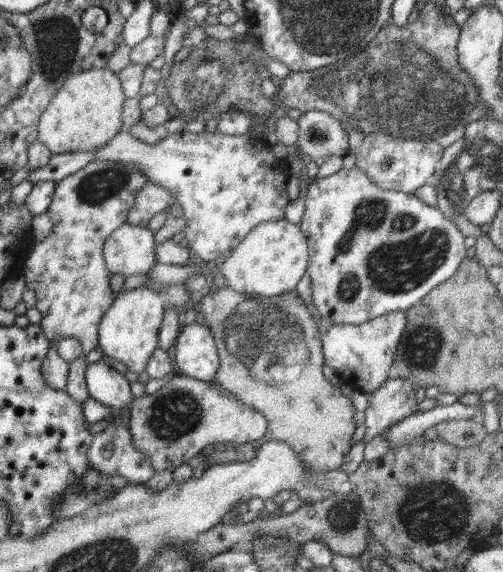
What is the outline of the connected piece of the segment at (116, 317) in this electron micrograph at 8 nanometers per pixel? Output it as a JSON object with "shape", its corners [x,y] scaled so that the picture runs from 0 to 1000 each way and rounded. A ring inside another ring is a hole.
{"shape":[[[280,500],[231,512],[217,542],[203,552],[195,577],[195,605],[211,622],[243,633],[256,649],[290,649],[292,633],[314,607],[316,579],[330,544],[328,516],[316,507]]]}

